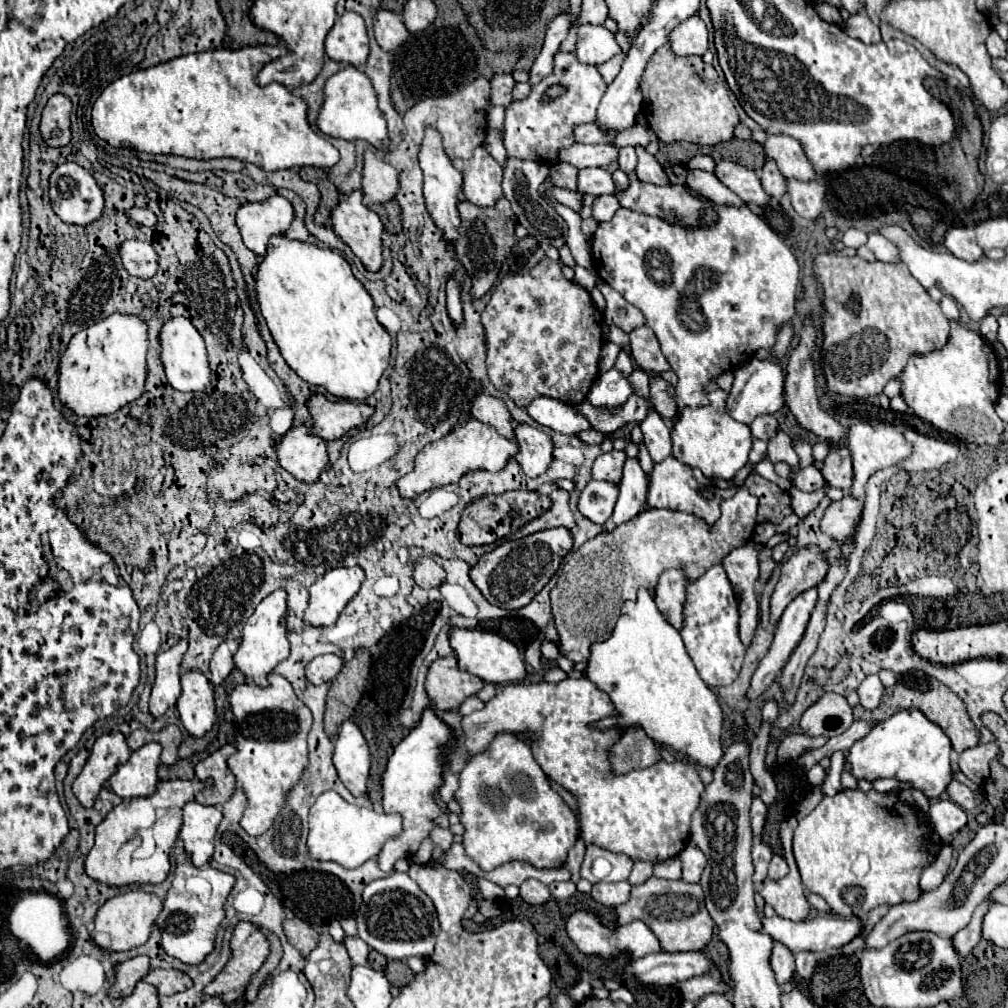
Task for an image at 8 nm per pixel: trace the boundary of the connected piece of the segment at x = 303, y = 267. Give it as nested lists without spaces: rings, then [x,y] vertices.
[[[273,236],[269,240],[267,256],[259,264],[257,294],[261,314],[267,320],[271,336],[279,346],[287,364],[309,384],[321,386],[337,398],[365,400],[369,398],[389,366],[391,336],[375,316],[375,302],[363,284],[353,276],[351,264],[331,248],[291,240],[287,236]]]

